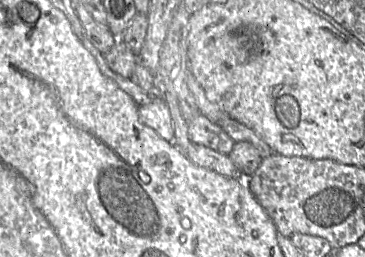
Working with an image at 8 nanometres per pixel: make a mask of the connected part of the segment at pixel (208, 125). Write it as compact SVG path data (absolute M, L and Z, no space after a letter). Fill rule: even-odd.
M199 113L188 122L188 134L192 143L203 145L228 155L235 141L216 123Z

